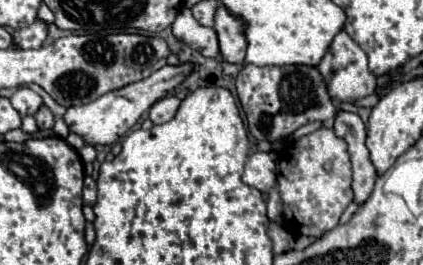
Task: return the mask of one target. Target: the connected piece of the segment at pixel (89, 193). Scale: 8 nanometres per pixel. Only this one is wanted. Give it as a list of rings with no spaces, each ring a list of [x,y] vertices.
[[[85,176],[85,188],[83,188],[83,200],[85,204],[93,206],[93,200],[97,198],[97,186],[95,186],[95,180],[91,176]]]

